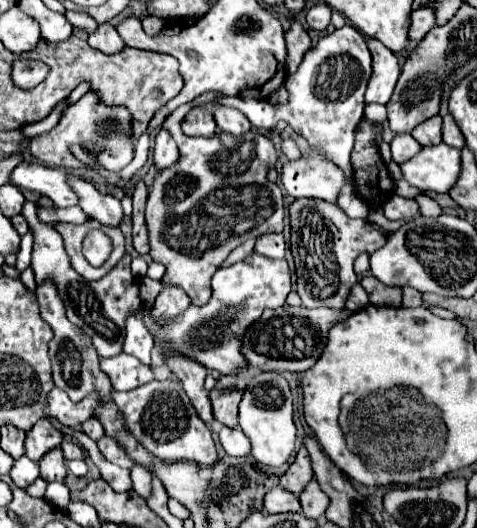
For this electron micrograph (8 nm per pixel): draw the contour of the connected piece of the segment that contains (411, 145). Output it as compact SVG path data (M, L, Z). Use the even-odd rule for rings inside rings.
M407 133L403 135L395 135L395 139L391 141L391 153L393 153L393 159L401 165L403 161L411 159L413 155L417 155L421 149L421 145Z

